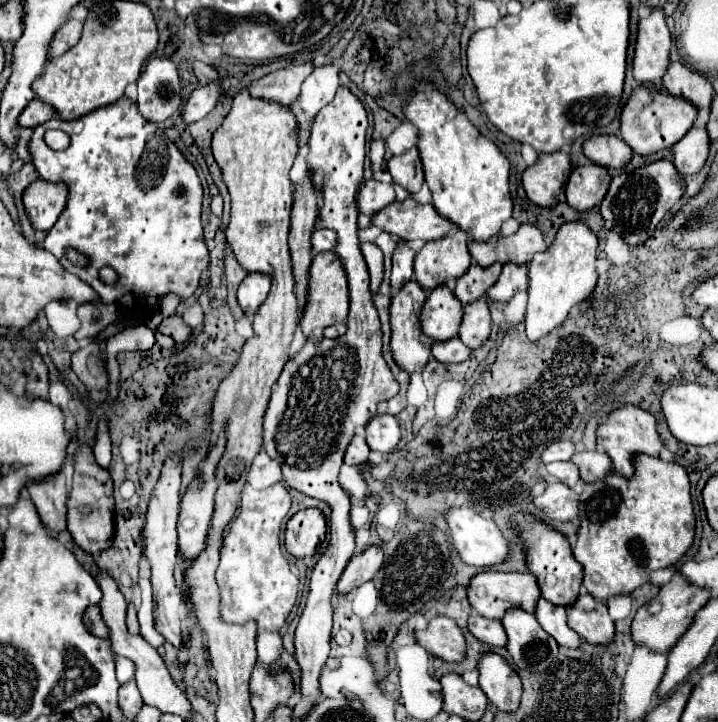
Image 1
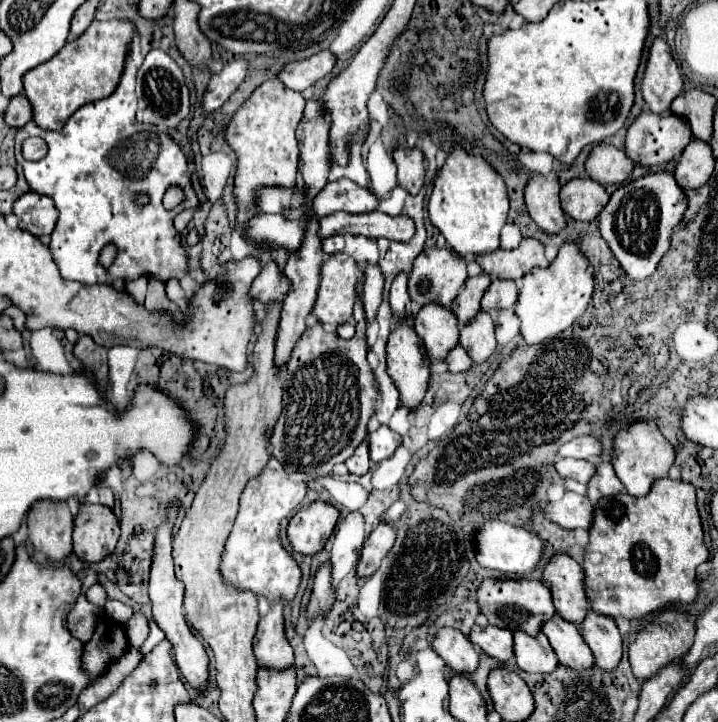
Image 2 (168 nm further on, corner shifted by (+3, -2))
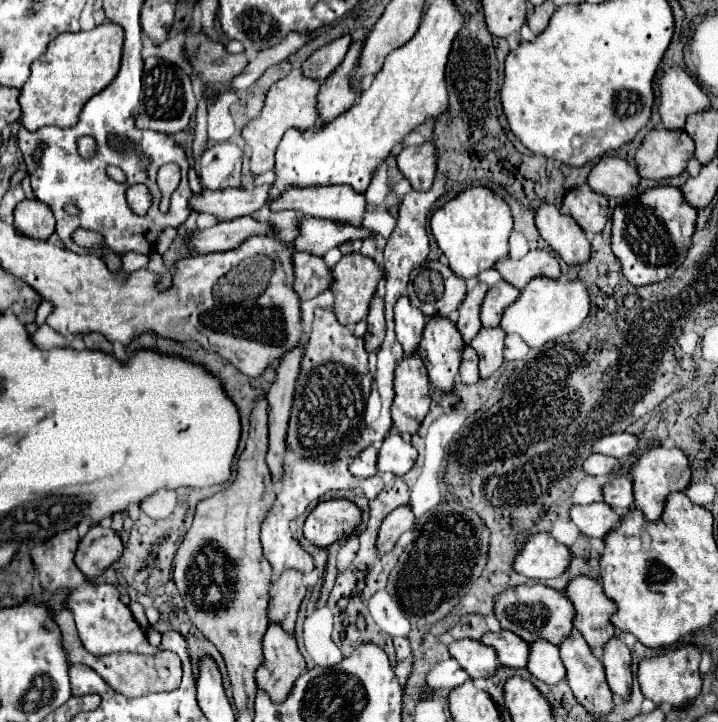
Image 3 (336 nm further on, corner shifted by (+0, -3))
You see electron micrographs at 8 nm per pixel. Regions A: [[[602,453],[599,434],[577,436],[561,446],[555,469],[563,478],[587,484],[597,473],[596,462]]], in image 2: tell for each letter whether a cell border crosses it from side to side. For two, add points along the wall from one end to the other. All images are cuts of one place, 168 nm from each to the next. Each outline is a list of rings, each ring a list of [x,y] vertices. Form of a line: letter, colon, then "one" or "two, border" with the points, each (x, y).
A: two, border (559, 458), (570, 456), (595, 462)

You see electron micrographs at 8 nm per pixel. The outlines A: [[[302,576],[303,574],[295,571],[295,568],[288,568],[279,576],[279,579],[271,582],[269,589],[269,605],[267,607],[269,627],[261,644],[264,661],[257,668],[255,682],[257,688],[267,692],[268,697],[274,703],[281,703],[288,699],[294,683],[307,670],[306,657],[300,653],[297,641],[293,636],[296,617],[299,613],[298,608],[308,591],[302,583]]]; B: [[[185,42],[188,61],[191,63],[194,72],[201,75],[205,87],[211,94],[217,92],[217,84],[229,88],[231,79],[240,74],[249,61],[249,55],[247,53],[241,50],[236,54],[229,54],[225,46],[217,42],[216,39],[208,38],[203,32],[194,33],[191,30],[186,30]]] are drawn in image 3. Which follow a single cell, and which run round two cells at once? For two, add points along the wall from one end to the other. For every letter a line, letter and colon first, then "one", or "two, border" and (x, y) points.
A: two, border (269, 624), (277, 623), (285, 631), (292, 634)
B: one

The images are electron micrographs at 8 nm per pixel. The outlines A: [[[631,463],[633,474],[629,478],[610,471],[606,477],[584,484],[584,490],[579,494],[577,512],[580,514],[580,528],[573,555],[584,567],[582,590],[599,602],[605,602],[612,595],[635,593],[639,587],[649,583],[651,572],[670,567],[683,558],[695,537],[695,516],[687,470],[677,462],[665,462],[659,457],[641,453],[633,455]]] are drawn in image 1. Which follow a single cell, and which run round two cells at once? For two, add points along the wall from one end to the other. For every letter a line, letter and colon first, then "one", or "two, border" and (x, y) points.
A: one

